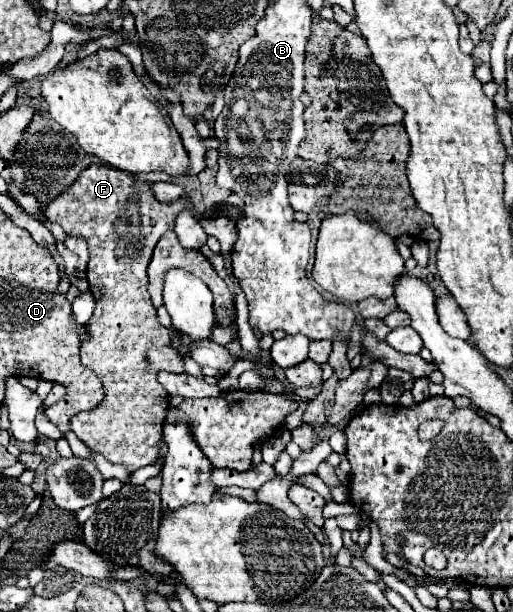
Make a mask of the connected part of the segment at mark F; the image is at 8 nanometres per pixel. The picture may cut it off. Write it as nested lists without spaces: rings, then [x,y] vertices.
[[[93,163],[45,211],[49,221],[59,223],[71,235],[85,237],[89,245],[87,281],[95,297],[95,311],[85,325],[87,335],[81,343],[81,361],[101,377],[105,401],[95,411],[77,413],[71,419],[71,429],[95,453],[129,471],[159,461],[169,395],[157,381],[157,373],[185,373],[181,355],[171,347],[169,329],[161,327],[149,299],[147,265],[153,249],[159,237],[175,227],[175,217],[184,209],[192,212],[207,235],[223,245],[225,257],[229,257],[237,240],[236,225],[231,219],[203,217],[188,197],[171,204],[159,203],[149,185],[137,181],[131,173]]]

